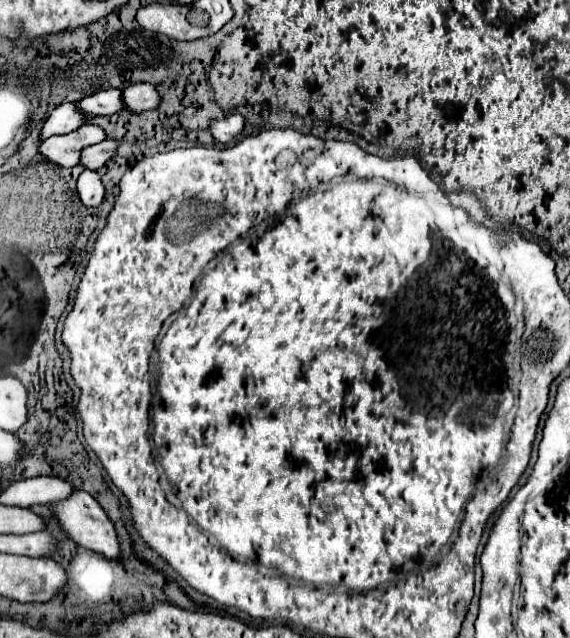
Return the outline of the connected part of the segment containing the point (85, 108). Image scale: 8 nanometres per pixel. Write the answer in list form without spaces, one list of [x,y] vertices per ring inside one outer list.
[[[111,88],[111,90],[85,96],[79,102],[75,102],[75,106],[85,116],[107,116],[123,110],[123,102],[119,100],[119,96],[121,96],[121,90]]]

